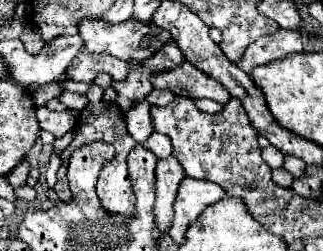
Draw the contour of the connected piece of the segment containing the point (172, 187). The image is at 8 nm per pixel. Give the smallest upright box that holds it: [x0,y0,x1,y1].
[155,156,185,234]

